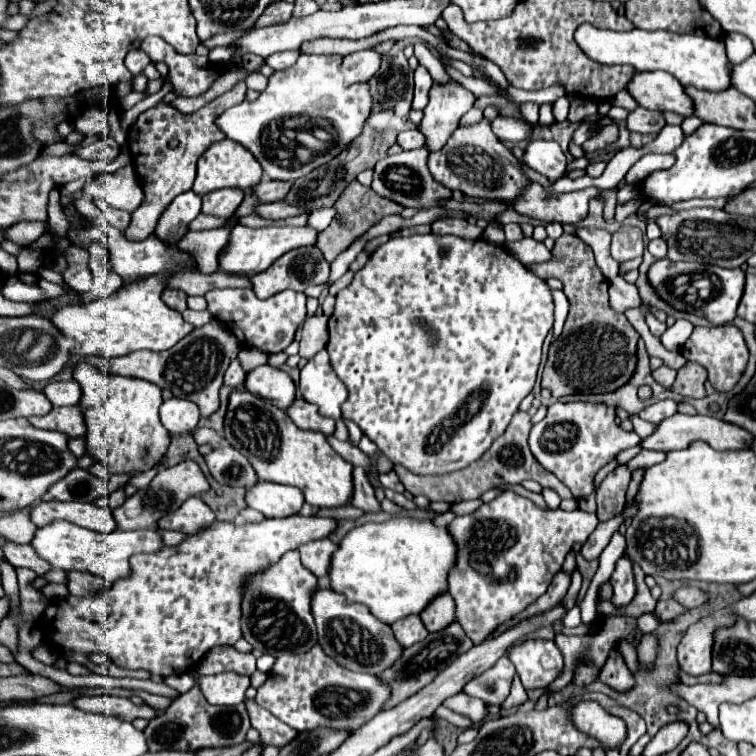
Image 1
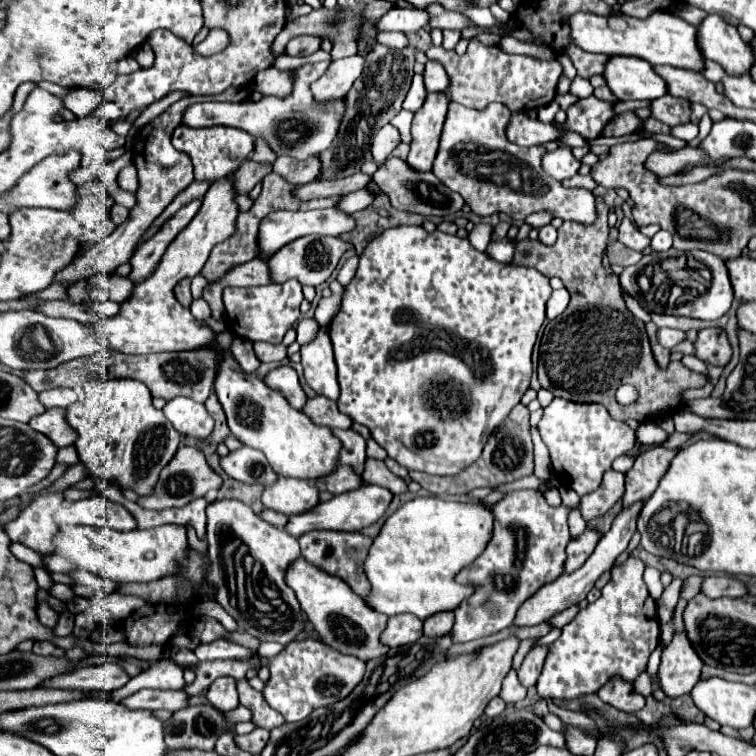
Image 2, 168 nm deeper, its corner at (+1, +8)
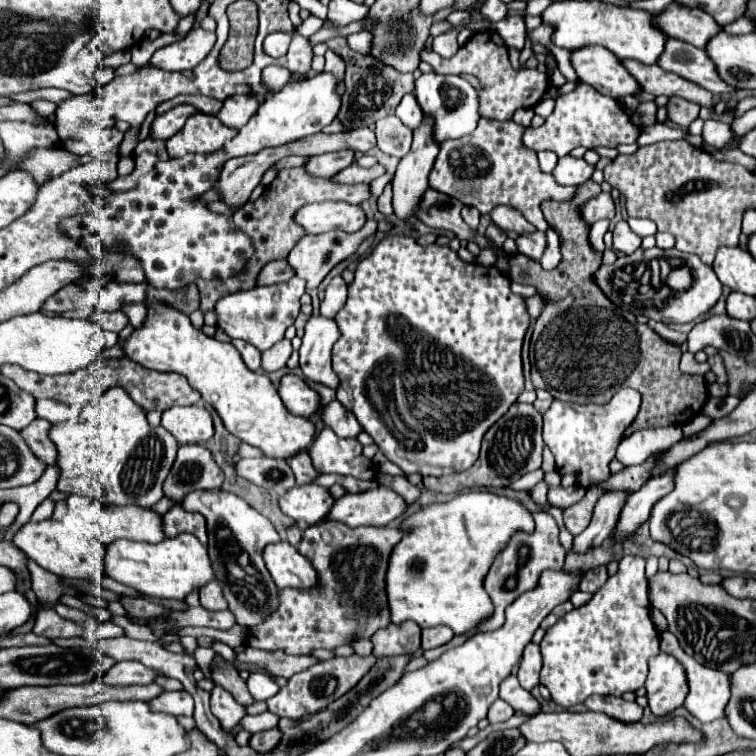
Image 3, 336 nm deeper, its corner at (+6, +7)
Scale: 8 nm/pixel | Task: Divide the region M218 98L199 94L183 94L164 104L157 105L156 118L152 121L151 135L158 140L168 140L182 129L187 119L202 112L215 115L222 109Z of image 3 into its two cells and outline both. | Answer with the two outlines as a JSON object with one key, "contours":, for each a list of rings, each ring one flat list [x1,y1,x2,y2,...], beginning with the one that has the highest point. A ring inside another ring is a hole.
{"contours":[[[183,94,169,101,165,101,164,104,157,105,156,107,156,115,163,115,173,107,182,104,189,104,199,109,202,114,205,115,215,115,219,113,220,109,222,109,223,102,219,101,218,98,208,97,205,95,199,94]],[[177,105,163,115,156,116,151,123,151,135,158,140,168,140,182,129,188,118,199,113,199,109,192,105]]]}

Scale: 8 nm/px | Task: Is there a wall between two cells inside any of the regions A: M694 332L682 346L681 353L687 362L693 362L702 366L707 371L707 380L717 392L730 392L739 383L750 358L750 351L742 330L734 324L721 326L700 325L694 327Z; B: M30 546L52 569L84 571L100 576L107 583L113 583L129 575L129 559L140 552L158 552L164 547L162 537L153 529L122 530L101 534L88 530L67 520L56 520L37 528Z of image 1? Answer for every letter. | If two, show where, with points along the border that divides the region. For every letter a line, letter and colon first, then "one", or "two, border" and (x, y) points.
A: one
B: one

